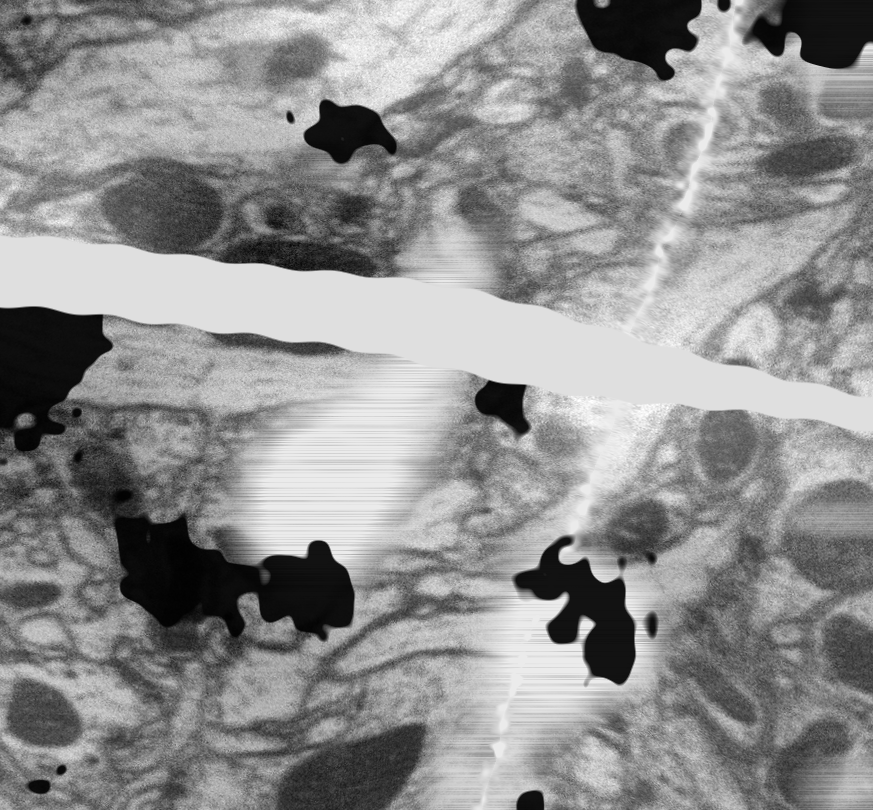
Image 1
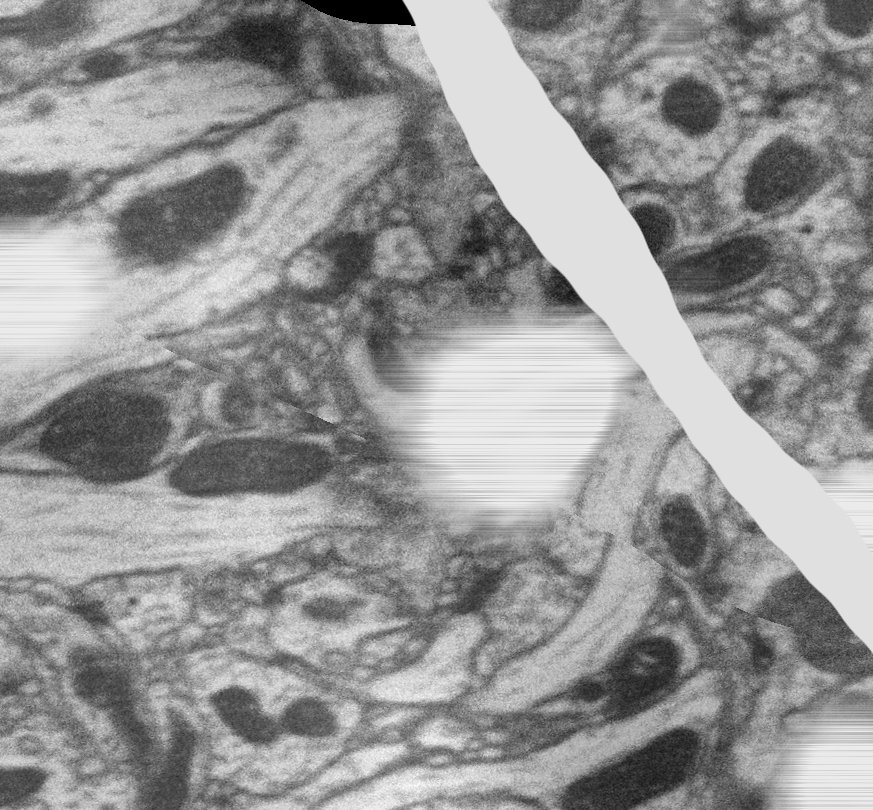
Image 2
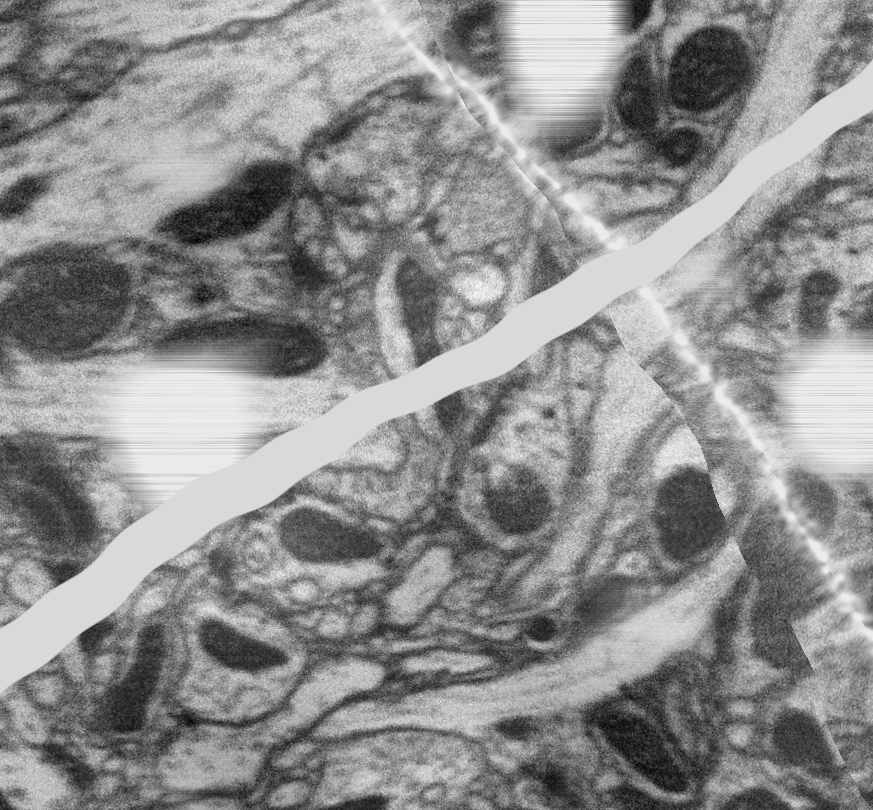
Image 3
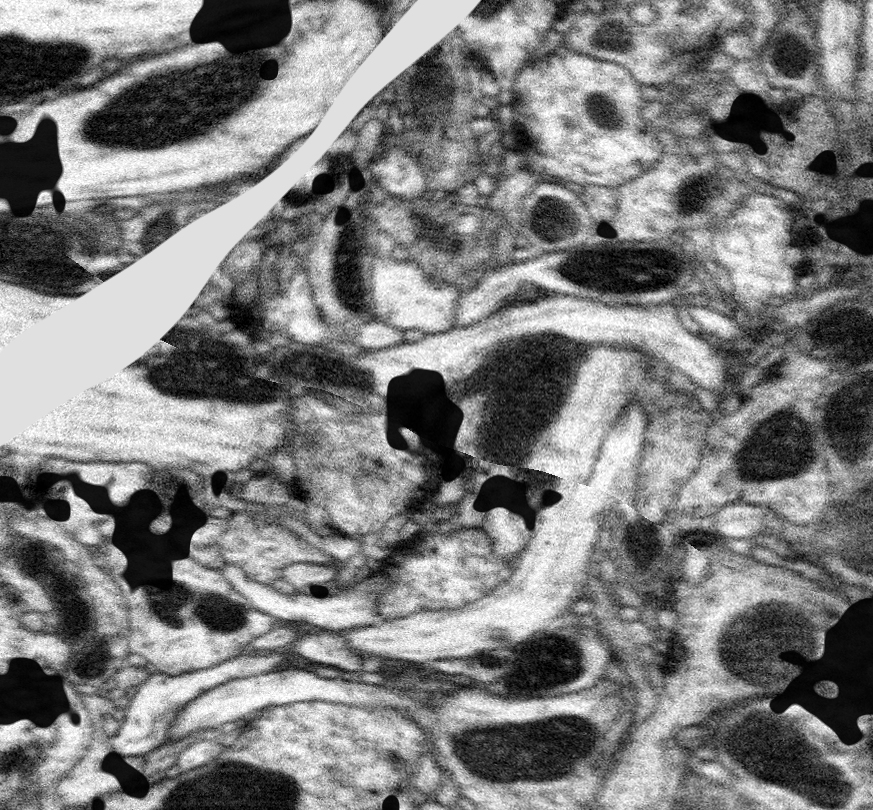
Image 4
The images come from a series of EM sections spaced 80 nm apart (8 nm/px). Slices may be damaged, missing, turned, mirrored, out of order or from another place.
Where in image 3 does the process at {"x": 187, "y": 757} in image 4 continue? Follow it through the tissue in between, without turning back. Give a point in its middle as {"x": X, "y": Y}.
{"x": 292, "y": 794}

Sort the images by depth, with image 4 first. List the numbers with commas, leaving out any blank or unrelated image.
4, 2, 1, 3

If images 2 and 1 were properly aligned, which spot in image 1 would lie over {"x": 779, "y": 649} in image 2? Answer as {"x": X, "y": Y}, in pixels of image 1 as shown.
{"x": 768, "y": 546}

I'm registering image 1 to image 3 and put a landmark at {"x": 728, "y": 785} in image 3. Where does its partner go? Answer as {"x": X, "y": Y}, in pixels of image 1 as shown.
{"x": 795, "y": 710}

